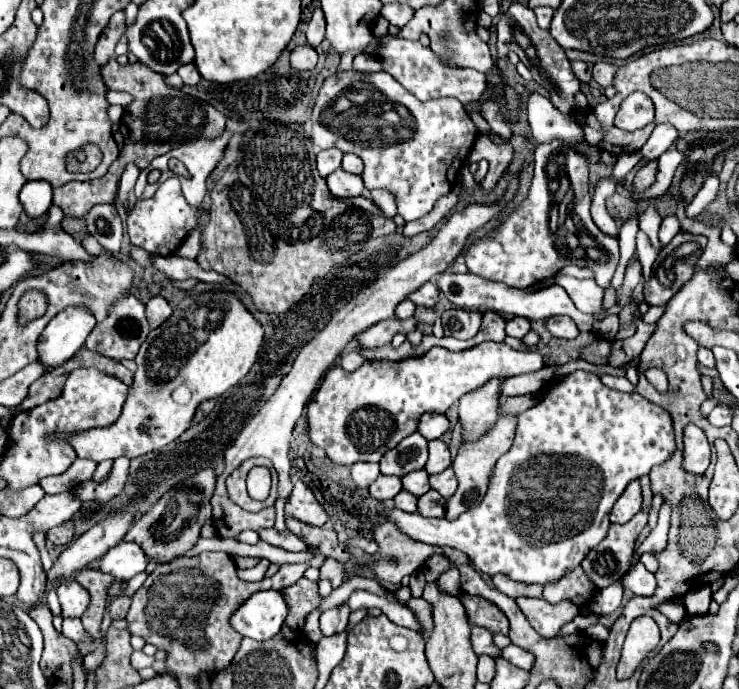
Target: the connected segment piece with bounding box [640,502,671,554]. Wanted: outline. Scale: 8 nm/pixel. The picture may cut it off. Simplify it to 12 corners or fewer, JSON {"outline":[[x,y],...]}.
{"outline":[[664,502],[658,524],[640,552],[662,552],[668,540],[671,506]]}

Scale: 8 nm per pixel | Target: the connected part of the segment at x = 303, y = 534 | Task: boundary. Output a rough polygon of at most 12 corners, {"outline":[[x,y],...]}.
{"outline":[[286,516],[286,528],[326,558],[346,562],[346,544],[336,532]]}

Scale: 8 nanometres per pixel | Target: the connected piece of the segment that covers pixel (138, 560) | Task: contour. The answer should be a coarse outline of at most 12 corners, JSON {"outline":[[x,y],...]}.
{"outline":[[120,542],[100,558],[100,570],[130,580],[146,570],[144,550]]}

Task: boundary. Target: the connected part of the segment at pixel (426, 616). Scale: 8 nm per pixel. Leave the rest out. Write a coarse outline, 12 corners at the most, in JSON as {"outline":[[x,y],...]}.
{"outline":[[410,598],[412,608],[424,626],[432,630],[432,606],[424,598]]}

